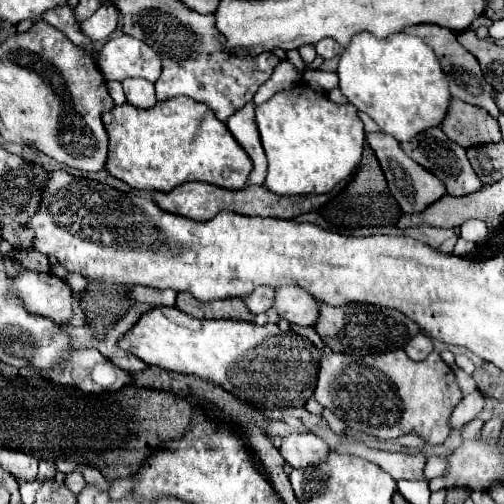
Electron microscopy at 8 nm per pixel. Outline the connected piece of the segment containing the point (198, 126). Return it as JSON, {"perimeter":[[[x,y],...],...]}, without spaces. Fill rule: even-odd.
{"perimeter":[[[173,97],[167,101],[159,101],[151,109],[139,109],[129,103],[123,103],[107,111],[103,115],[103,123],[109,133],[107,171],[131,187],[167,193],[187,181],[205,181],[223,189],[241,189],[247,185],[247,175],[251,173],[249,155],[243,151],[241,145],[235,143],[227,125],[219,121],[209,107],[189,97]]]}

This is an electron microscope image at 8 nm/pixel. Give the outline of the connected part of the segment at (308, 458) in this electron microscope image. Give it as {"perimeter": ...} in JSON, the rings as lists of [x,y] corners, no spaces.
{"perimeter":[[[291,433],[283,437],[281,455],[291,467],[311,467],[327,459],[329,445],[313,433]]]}

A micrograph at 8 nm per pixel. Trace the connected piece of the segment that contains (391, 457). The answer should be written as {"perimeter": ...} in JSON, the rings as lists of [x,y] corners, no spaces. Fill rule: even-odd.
{"perimeter":[[[351,441],[351,453],[365,457],[379,467],[383,467],[393,479],[423,479],[423,465],[426,460],[423,455],[405,455],[405,453],[387,453],[369,449],[359,441]]]}

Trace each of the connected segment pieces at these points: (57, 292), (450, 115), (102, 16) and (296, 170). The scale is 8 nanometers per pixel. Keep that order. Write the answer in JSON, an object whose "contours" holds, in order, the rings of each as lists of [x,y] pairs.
{"contours":[[[[27,271],[11,279],[13,291],[21,295],[29,311],[37,315],[49,315],[55,323],[67,327],[71,319],[71,289],[63,279],[37,271]]],[[[457,99],[451,101],[441,129],[463,149],[499,143],[503,139],[497,119],[493,119],[485,109]]],[[[105,1],[89,19],[85,19],[85,23],[81,23],[79,27],[81,27],[81,31],[89,37],[89,39],[93,39],[93,41],[103,41],[103,39],[107,39],[113,31],[115,31],[115,27],[117,27],[117,23],[119,23],[119,9],[113,5],[113,3],[109,3],[109,1]]],[[[307,83],[275,93],[257,107],[257,127],[269,159],[265,185],[275,195],[327,193],[347,179],[361,161],[363,123],[353,105],[337,105],[325,93],[313,91]]]]}

